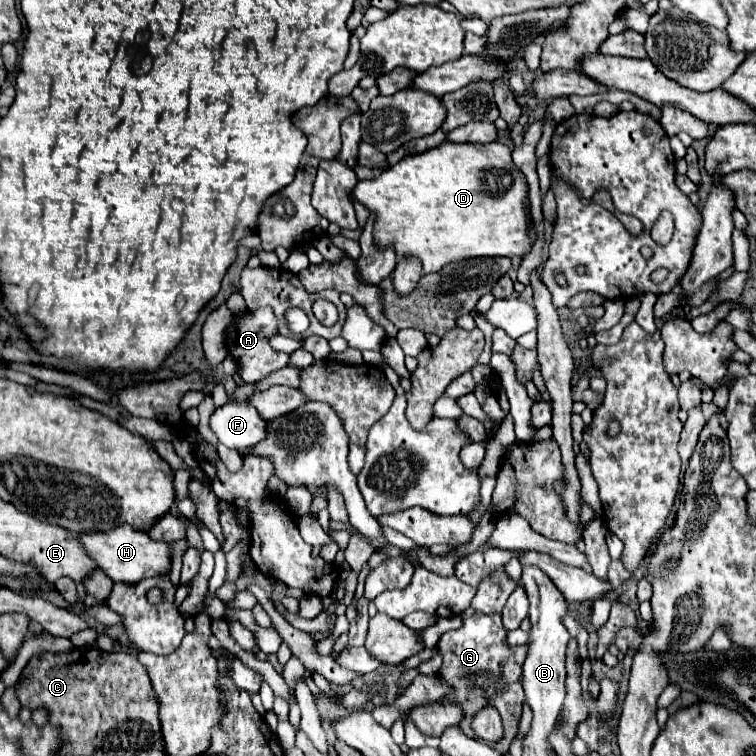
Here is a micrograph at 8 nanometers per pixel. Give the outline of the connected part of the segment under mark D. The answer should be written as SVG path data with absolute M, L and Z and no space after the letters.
M445 141L421 155L409 155L383 171L377 179L359 181L351 191L351 199L363 203L377 215L375 243L381 247L393 245L399 257L419 255L423 273L435 273L445 263L473 257L523 257L537 241L527 179L513 163L511 149L499 141L487 145L455 145Z

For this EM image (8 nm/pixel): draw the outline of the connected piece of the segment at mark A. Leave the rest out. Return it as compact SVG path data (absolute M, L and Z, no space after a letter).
M261 307L257 311L249 311L245 317L233 317L233 323L227 329L227 337L225 337L225 345L229 355L235 359L237 367L239 367L239 375L247 385L255 385L261 379L265 379L269 373L279 371L283 367L289 365L289 355L287 353L279 353L269 345L269 339L275 337L277 331L277 317L273 315L271 307Z

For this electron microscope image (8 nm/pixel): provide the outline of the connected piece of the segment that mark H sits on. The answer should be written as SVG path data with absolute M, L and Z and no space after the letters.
M121 525L111 529L109 533L85 533L79 537L87 553L97 561L101 571L109 575L113 581L121 583L139 583L149 577L157 575L167 575L173 565L173 547L165 541L155 541L151 539L145 531L135 531L129 525Z

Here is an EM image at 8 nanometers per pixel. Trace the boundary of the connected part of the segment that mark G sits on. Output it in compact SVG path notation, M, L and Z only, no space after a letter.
M475 611L475 615L463 619L463 627L457 631L447 631L441 641L439 649L443 653L443 665L439 671L439 679L445 679L455 687L455 691L443 701L443 703L457 703L465 711L465 719L461 721L461 729L467 737L477 739L477 735L471 729L471 719L477 711L491 705L499 711L503 725L505 725L505 739L499 743L493 743L493 749L499 753L507 753L511 741L515 739L517 725L523 711L523 687L519 683L521 665L525 659L527 645L509 645L507 643L507 631L501 623L501 613L481 613Z

